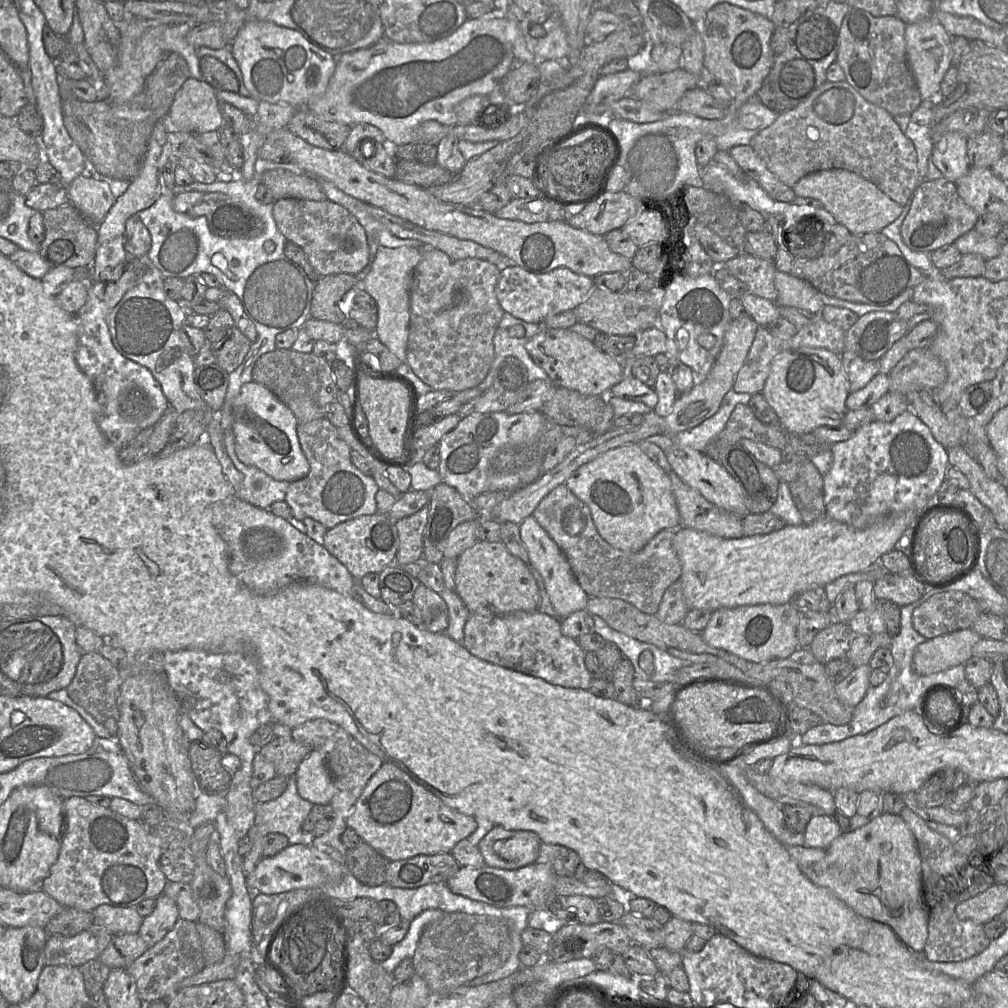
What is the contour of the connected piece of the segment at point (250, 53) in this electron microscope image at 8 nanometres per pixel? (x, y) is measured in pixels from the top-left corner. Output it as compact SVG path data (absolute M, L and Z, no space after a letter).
M247 21L231 42L230 51L252 98L272 104L289 104L299 109L325 92L336 67L335 56L312 44L298 31L269 21Z

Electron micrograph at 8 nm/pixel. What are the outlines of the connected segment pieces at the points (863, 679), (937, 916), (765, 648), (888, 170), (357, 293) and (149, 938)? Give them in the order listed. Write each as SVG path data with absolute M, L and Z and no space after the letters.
M869 665L854 667L846 678L835 684L838 699L847 706L856 707L870 687L871 671Z
M905 807L900 816L913 832L923 864L923 881L930 903L930 934L924 948L924 958L934 962L960 962L985 950L991 940L986 936L984 925L957 916L960 904L973 899L993 883L987 871L976 871L969 855L960 852L955 843L930 829L926 821Z
M790 602L785 604L757 604L714 610L701 632L703 640L744 660L764 663L786 659L799 648L797 626L799 610Z
M845 80L823 83L795 108L779 113L777 119L756 134L749 145L764 161L766 167L784 184L792 187L802 177L822 170L844 169L877 186L894 202L904 206L911 203L920 185L917 152L894 117L886 110L865 100Z
M356 286L348 291L339 302L339 307L344 313L347 312L347 319L374 332L377 324L376 303L361 286Z
M161 894L155 901L153 912L143 918L138 932L149 947L162 940L179 919L178 908L171 898Z

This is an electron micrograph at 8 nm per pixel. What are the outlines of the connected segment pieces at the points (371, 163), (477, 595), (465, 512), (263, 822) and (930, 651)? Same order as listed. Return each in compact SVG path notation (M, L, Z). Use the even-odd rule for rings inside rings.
M364 139L358 143L350 154L365 168L387 178L394 178L396 172L396 159L393 155L389 140L383 143L373 139Z
M477 541L457 558L455 591L470 613L504 615L539 609L541 596L531 568L512 555L501 541Z
M444 482L429 493L429 513L423 533L423 563L440 564L450 532L460 523L480 516L468 499Z
M295 775L290 776L285 791L278 798L255 804L254 825L263 836L270 833L281 833L287 837L289 845L311 845L313 837L311 833L306 833L302 829L302 824L313 805L299 795Z
M971 628L928 639L913 654L912 668L918 675L930 675L964 664L972 656L973 646L982 637Z

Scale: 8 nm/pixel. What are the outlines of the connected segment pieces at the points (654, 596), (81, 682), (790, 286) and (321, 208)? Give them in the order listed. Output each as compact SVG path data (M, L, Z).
M565 484L549 492L532 516L564 553L574 576L589 597L622 599L644 613L655 614L666 589L680 578L681 563L673 547L676 529L662 529L637 552L619 550L599 535L589 507Z
M99 652L82 653L75 675L67 687L69 697L97 722L103 724L107 719L118 719L117 700L122 677L112 663Z
M776 270L774 283L777 290L775 303L779 307L819 314L825 306L820 298L820 292L805 280Z
M282 198L273 203L273 216L279 231L302 248L321 277L336 274L357 275L370 262L365 229L345 207L332 201Z

